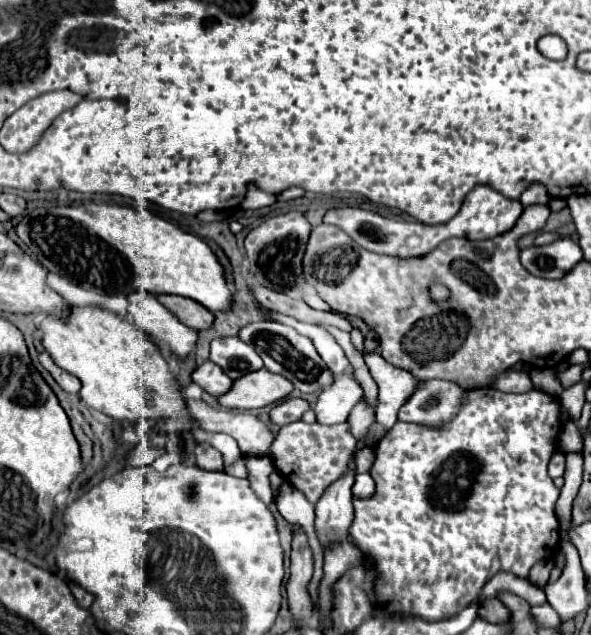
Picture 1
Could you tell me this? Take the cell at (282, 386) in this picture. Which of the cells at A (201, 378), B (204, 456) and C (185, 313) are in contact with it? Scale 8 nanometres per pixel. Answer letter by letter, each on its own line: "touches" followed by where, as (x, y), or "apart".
A: touches (227, 391)
B: apart
C: apart

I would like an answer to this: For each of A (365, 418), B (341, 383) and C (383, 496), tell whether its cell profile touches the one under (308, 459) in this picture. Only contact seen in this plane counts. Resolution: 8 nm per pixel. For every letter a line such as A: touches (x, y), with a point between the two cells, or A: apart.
A: touches (351, 430)
B: touches (330, 424)
C: apart

